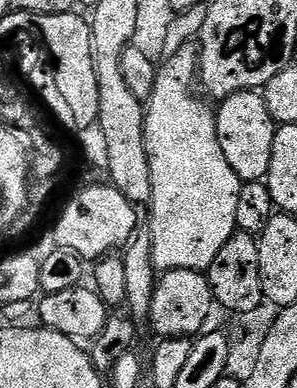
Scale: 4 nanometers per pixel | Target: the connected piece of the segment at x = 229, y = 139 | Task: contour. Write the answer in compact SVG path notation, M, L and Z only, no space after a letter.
M262 91L238 92L225 97L215 112L215 121L217 122L217 142L221 142L221 151L225 154L229 166L233 166L233 174L237 174L244 182L266 181L269 158L273 158L273 138L277 125L275 119L269 114L269 109L265 106Z

